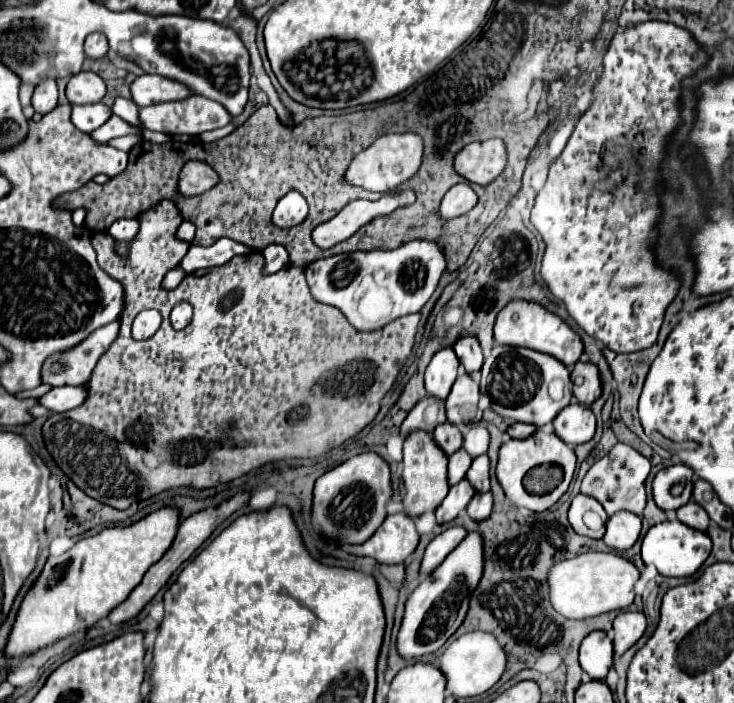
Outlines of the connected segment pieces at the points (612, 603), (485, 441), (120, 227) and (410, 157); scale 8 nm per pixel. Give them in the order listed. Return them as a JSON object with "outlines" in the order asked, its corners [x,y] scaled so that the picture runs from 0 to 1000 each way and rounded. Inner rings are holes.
{"outlines":[[[[802,784],[781,795],[764,798],[748,812],[753,863],[759,872],[775,881],[800,881],[838,866],[851,866],[865,852],[868,824],[871,824],[871,809],[857,795],[841,787]]],[[[644,605],[642,613],[634,619],[631,636],[639,642],[642,650],[653,650],[666,639],[666,613],[658,605]]],[[[159,312],[151,320],[149,334],[154,340],[159,340],[157,343],[157,354],[159,354],[162,363],[170,363],[173,360],[173,346],[181,343],[181,337],[187,334],[187,329],[189,329],[189,317],[184,312]]],[[[568,189],[522,192],[505,209],[500,209],[481,225],[471,243],[469,259],[497,266],[500,272],[516,272],[516,275],[538,272],[557,252],[568,246],[568,238],[574,235],[574,220],[576,220],[576,203]]]]}

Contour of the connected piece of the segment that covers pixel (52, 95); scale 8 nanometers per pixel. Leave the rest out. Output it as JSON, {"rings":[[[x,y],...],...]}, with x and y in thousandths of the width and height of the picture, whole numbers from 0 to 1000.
{"rings":[[[72,112],[56,115],[48,129],[45,129],[45,141],[42,149],[48,152],[50,161],[61,164],[67,158],[72,158],[78,152],[78,118]]]}

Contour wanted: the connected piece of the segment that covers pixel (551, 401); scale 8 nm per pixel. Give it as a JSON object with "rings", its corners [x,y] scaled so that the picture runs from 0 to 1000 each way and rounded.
{"rings":[[[674,491],[658,514],[655,533],[663,536],[663,553],[674,587],[699,599],[723,602],[729,607],[751,602],[759,587],[778,573],[781,565],[775,525],[764,519],[764,514],[759,514],[756,508],[715,494]]]}

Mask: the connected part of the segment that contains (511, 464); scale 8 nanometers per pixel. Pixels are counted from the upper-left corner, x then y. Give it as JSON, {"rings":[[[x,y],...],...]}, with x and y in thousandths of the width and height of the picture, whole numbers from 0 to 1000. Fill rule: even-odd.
{"rings":[[[732,610],[732,616],[726,616],[723,622],[718,624],[693,624],[691,630],[683,633],[680,639],[680,659],[677,659],[677,681],[691,704],[691,710],[702,713],[704,718],[710,721],[718,721],[721,727],[729,727],[729,730],[737,730],[737,727],[745,727],[748,721],[753,721],[764,704],[772,698],[778,681],[781,681],[781,673],[783,673],[783,661],[786,661],[786,650],[783,650],[783,642],[778,633],[770,633],[756,616],[740,616],[737,610]],[[740,659],[759,659],[767,664],[770,670],[770,681],[762,693],[756,693],[751,701],[743,701],[743,704],[723,704],[713,696],[710,684],[715,679],[715,673],[723,667],[723,664],[732,664],[732,661],[740,661]]]}

